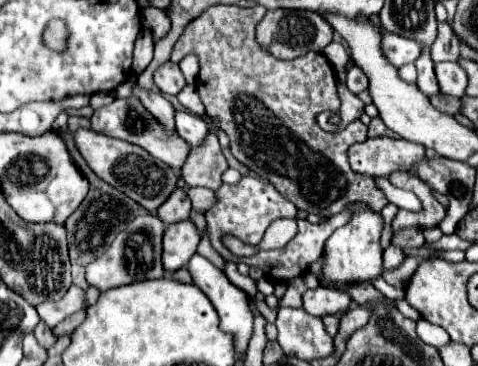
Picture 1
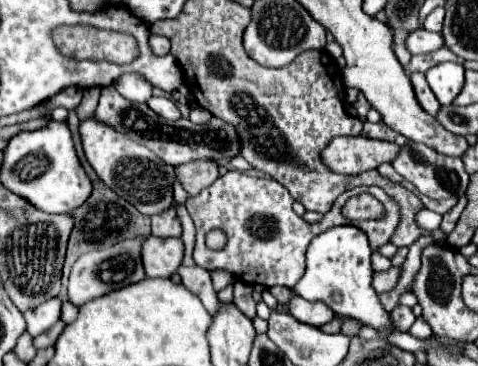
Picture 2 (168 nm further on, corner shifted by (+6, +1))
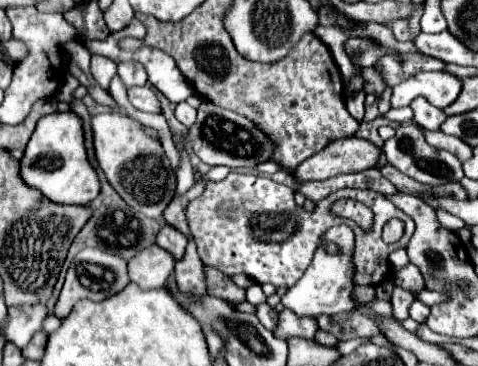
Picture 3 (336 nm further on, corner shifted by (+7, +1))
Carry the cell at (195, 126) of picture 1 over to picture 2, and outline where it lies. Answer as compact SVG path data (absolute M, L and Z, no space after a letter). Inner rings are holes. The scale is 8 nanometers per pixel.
M152 96L148 98L148 108L152 108L158 116L166 118L166 120L178 120L180 118L180 110L176 108L176 104L168 98L168 96Z

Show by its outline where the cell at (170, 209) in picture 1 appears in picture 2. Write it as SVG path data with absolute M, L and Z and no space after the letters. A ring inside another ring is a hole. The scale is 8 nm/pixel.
M174 208L152 218L152 236L158 236L158 238L180 238L182 236L182 226L178 224L174 216Z

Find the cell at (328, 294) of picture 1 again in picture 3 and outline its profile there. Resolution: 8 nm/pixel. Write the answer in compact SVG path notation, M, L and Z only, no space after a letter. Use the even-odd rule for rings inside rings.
M283 308L279 314L279 326L273 334L283 338L283 340L287 340L291 336L313 338L317 330L319 330L319 326L317 326L317 320L313 316L293 316L293 312Z

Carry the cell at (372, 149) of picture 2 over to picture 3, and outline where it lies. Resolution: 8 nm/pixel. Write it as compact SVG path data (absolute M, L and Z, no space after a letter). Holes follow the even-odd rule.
M349 136L329 142L327 148L301 162L295 174L299 180L325 180L339 174L363 172L375 168L381 154L383 150L375 144Z

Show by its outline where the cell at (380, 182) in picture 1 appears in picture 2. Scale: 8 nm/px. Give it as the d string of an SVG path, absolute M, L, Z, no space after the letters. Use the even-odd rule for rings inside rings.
M424 208L424 210L420 210L420 212L416 214L416 222L418 222L420 228L424 228L424 230L436 230L436 228L440 228L442 216Z

